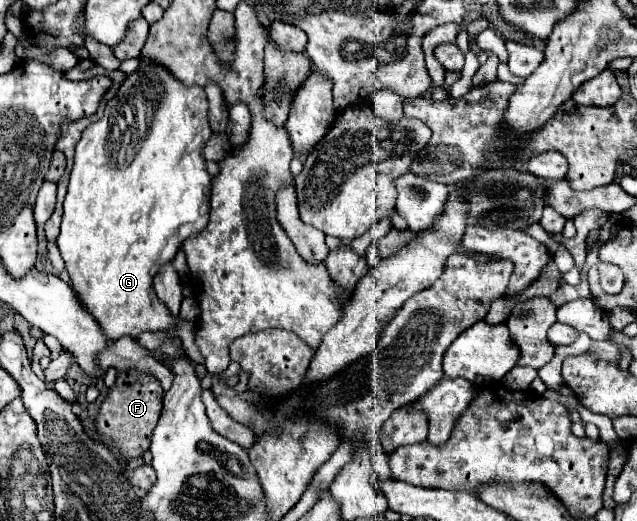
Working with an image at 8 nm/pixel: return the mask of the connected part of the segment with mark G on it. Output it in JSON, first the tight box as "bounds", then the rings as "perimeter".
{"bounds":[58,64,212,365],"perimeter":[[[140,64],[140,74],[130,74],[114,100],[108,102],[102,120],[90,124],[74,156],[64,216],[58,236],[60,254],[76,298],[98,320],[104,338],[114,342],[122,336],[138,338],[144,330],[162,330],[176,325],[187,356],[204,365],[195,345],[194,324],[170,316],[154,294],[152,278],[164,262],[170,262],[178,246],[208,224],[210,176],[204,166],[202,148],[212,130],[208,124],[208,98],[200,86],[184,86],[168,70],[156,64]]]}

